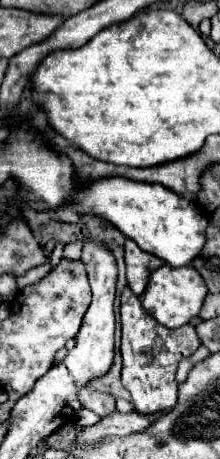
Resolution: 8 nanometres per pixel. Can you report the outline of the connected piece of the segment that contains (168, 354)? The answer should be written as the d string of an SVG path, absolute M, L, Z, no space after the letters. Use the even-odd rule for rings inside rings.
M127 286L121 292L121 326L123 326L123 340L121 340L121 354L123 354L123 372L121 380L123 386L129 390L133 398L133 406L139 414L155 414L155 412L169 412L177 402L177 364L191 356L199 346L199 336L193 324L185 324L177 330L169 330L161 326L139 302Z

